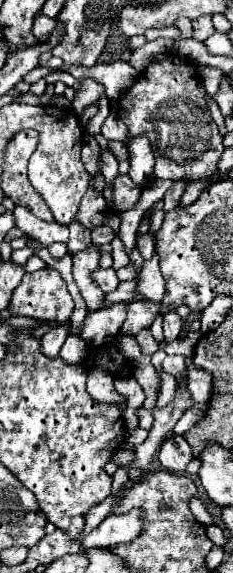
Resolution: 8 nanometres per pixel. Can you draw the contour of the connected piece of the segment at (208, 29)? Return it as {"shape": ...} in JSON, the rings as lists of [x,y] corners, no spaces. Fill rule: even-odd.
{"shape":[[[201,16],[199,20],[193,20],[193,38],[195,40],[207,40],[215,32],[211,24],[211,16]]]}

